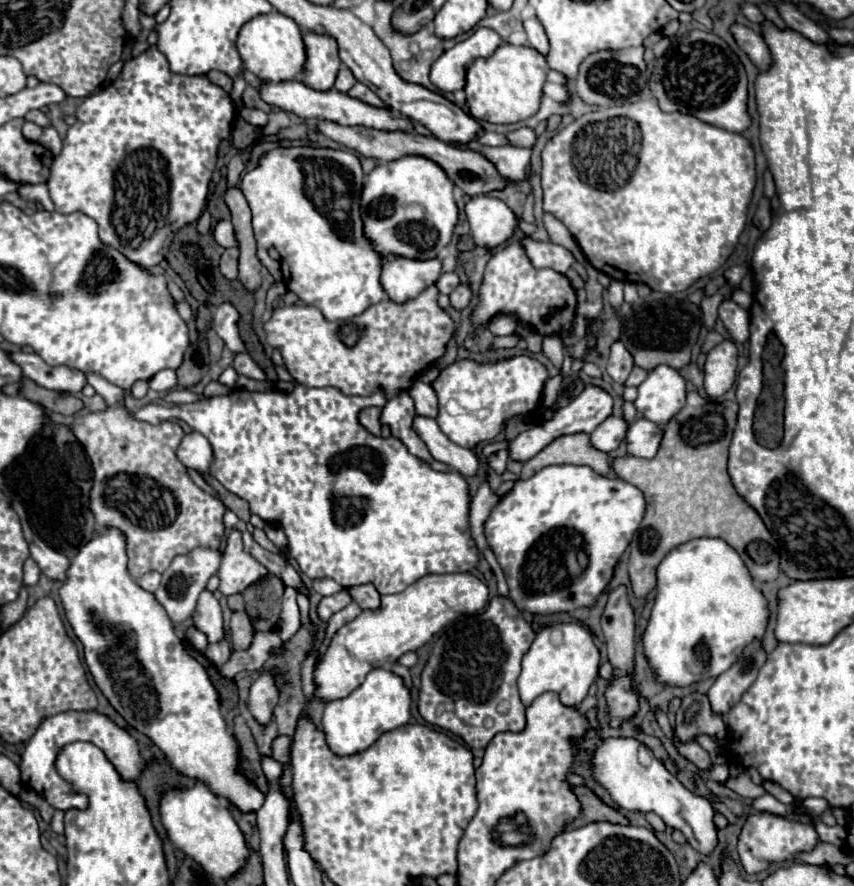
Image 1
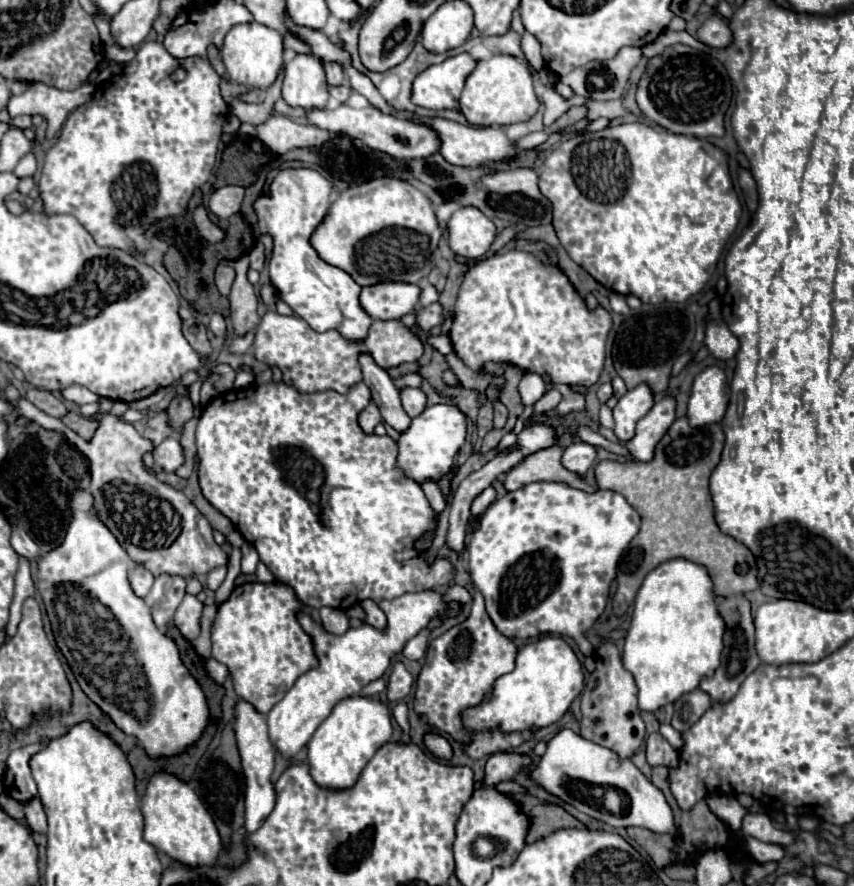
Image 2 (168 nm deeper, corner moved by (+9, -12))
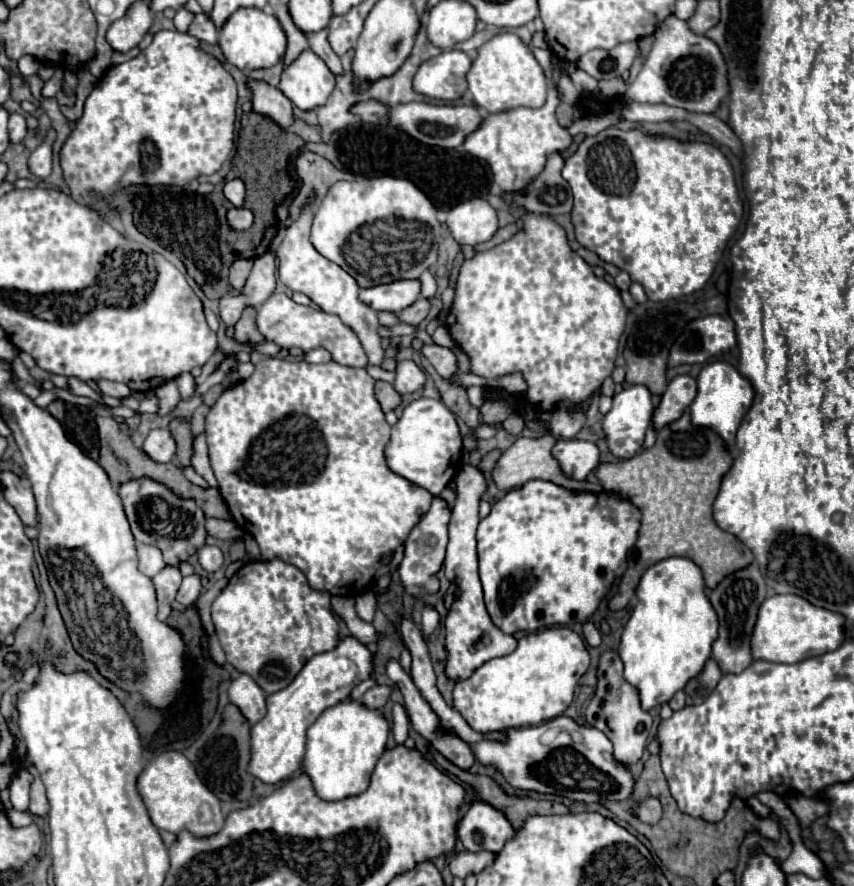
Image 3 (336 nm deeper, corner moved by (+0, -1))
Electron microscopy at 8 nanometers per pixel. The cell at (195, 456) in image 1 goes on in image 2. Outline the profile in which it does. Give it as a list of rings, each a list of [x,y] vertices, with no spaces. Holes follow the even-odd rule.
[[[166,438],[162,444],[154,448],[154,462],[164,472],[176,472],[184,464],[184,450],[178,438]]]

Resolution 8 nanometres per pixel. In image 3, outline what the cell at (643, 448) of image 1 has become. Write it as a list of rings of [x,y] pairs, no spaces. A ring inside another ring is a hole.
[[[677,375],[667,385],[667,391],[661,397],[659,407],[655,409],[655,415],[653,415],[655,429],[661,429],[671,421],[675,421],[683,413],[683,409],[691,405],[691,401],[695,399],[695,393],[697,393],[697,381],[689,375]]]

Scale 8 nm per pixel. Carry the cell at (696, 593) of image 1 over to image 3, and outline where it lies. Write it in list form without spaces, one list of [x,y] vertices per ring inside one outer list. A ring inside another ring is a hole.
[[[669,557],[663,559],[655,565],[651,565],[639,585],[637,585],[637,605],[623,629],[621,635],[621,645],[619,645],[619,657],[623,661],[623,679],[633,685],[639,693],[641,699],[641,707],[645,711],[667,703],[677,691],[681,691],[685,687],[685,683],[693,677],[697,677],[705,665],[705,661],[711,657],[711,645],[717,639],[717,615],[707,599],[707,595],[703,593],[705,583],[703,583],[703,575],[701,569],[685,559],[685,557]]]

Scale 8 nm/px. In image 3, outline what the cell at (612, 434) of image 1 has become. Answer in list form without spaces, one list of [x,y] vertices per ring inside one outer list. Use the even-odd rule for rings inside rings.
[[[557,439],[551,455],[559,461],[563,473],[575,481],[583,481],[599,465],[599,449],[591,441]]]

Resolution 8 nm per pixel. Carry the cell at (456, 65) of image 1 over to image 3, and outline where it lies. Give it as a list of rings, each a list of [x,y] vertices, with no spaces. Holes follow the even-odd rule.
[[[445,51],[425,61],[415,77],[413,91],[429,99],[455,101],[467,91],[465,75],[471,67],[471,57],[463,51]]]

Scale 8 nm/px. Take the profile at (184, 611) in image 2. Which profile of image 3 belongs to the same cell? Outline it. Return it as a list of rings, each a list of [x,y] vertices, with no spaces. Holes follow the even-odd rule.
[[[189,575],[189,577],[183,577],[183,583],[177,591],[177,601],[185,607],[193,607],[195,601],[199,599],[199,593],[201,593],[201,581],[199,581],[199,575]]]

